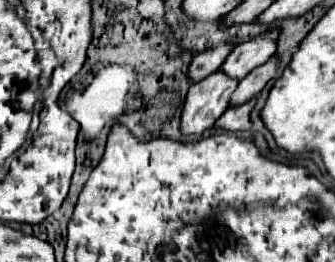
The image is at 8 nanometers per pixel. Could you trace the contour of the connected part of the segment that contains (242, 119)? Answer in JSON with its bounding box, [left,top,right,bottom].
[215,100,255,132]

